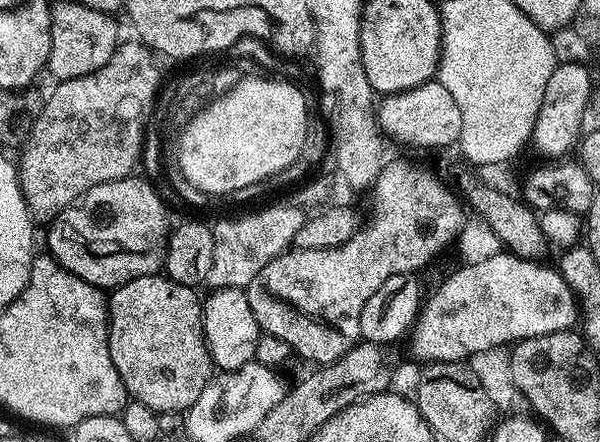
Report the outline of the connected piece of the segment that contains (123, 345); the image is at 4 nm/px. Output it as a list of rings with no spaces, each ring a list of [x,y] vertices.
[[[160,272],[150,274],[149,276],[137,276],[133,280],[129,280],[125,284],[115,287],[110,291],[107,300],[107,331],[109,332],[109,356],[113,356],[113,368],[117,368],[117,372],[121,376],[121,380],[125,384],[128,395],[134,401],[145,404],[149,408],[153,408],[157,413],[165,412],[185,412],[197,400],[197,396],[201,396],[201,392],[205,392],[205,388],[211,383],[213,377],[213,363],[211,361],[211,353],[207,347],[207,341],[203,335],[203,298],[200,291],[193,286],[185,284],[177,284],[177,280],[167,277],[166,273]]]

